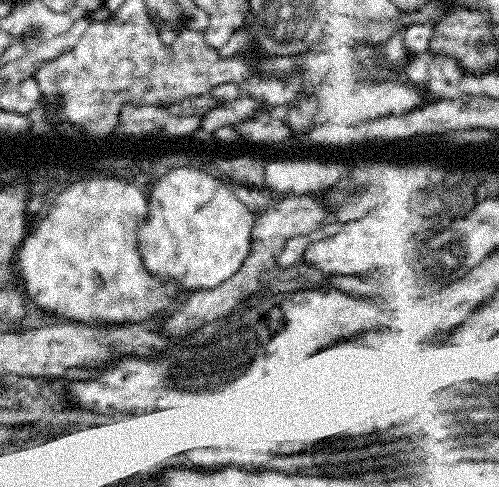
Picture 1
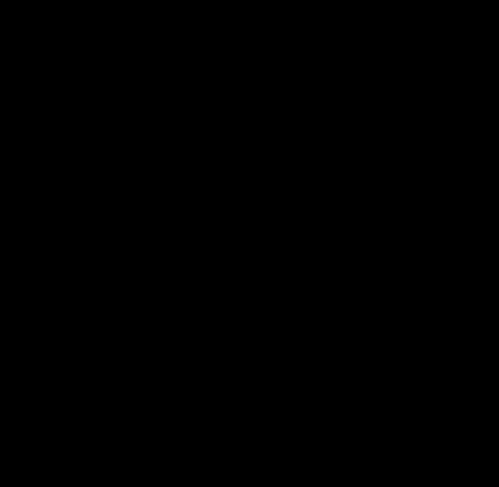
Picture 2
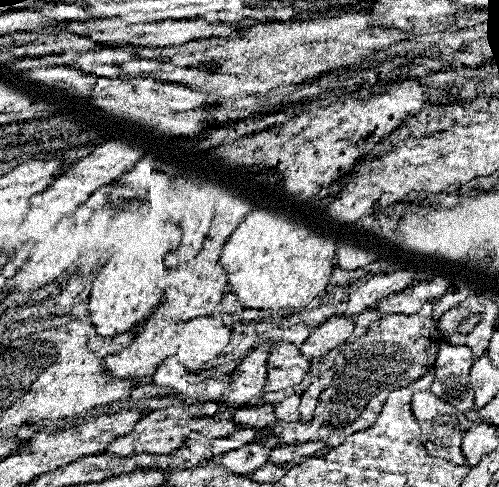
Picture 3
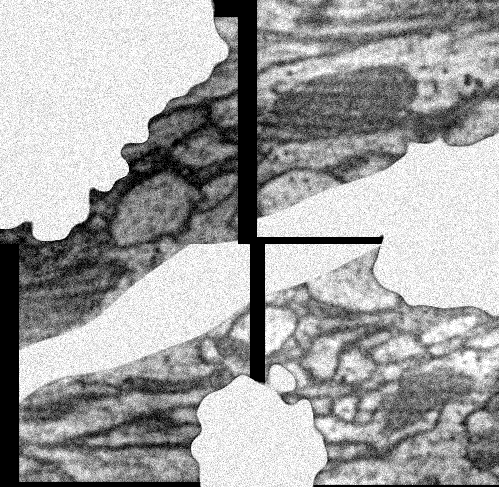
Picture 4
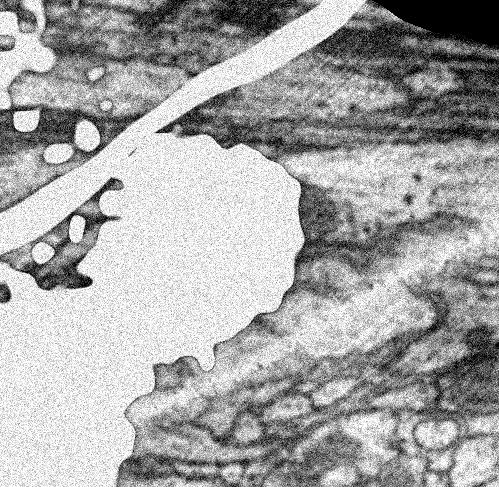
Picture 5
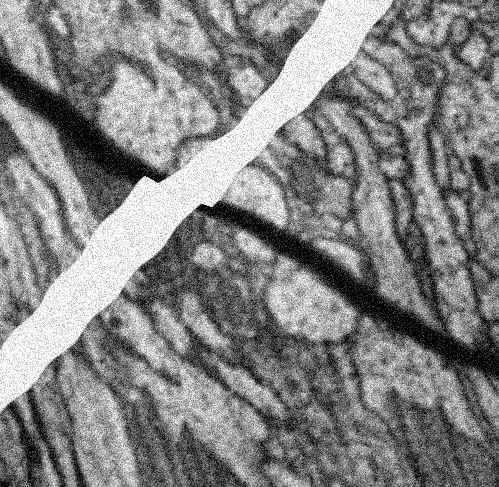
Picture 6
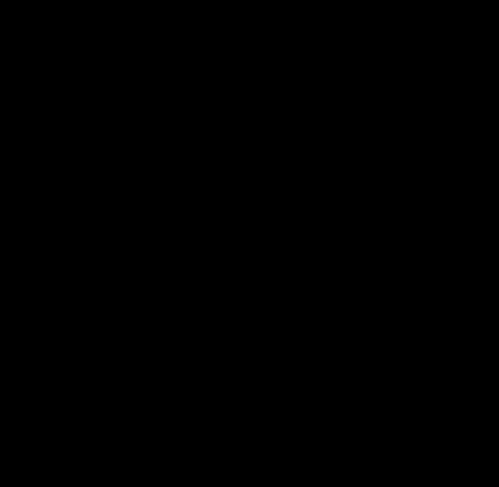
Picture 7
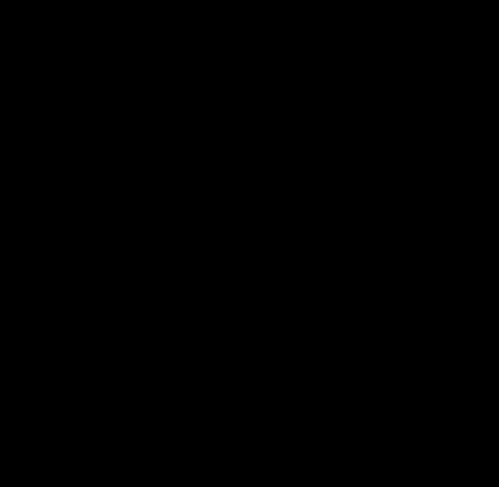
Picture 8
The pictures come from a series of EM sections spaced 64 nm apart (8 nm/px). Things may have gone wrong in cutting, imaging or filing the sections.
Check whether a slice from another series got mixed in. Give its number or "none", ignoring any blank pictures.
none

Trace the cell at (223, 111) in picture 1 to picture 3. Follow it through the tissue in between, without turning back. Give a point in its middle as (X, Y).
(244, 461)

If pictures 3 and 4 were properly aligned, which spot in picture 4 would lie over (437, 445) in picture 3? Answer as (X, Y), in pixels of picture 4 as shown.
(488, 456)

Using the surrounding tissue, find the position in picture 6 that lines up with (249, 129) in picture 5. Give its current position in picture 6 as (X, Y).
(33, 232)

